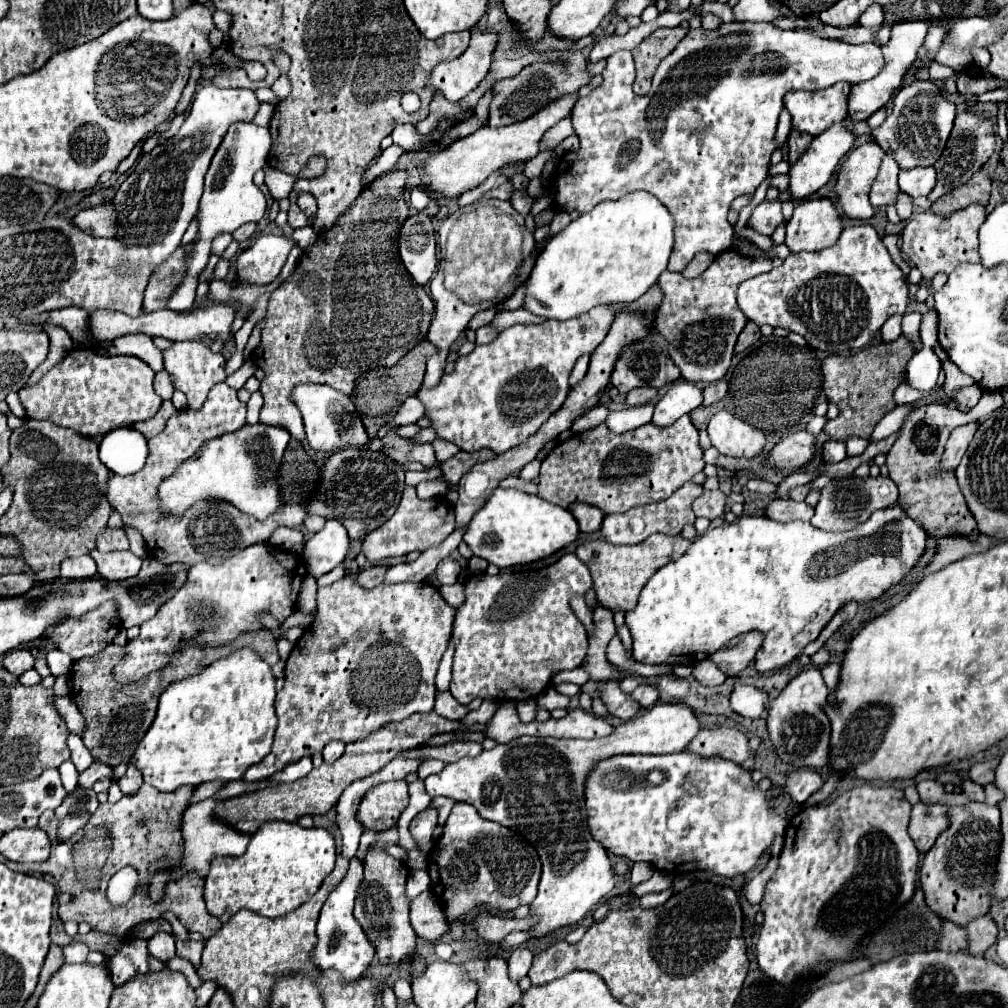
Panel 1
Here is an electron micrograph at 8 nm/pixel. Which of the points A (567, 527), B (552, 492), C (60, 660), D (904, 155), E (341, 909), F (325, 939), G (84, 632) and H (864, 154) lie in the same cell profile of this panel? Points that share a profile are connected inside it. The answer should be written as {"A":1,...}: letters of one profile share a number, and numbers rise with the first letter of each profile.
{"A":1,"B":2,"C":3,"D":4,"E":5,"F":5,"G":6,"H":7}

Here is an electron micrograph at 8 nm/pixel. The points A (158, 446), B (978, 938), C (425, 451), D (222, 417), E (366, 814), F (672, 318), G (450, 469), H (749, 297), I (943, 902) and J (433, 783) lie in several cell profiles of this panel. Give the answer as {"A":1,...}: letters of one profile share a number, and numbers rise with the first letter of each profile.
{"A":1,"B":2,"C":3,"D":1,"E":4,"F":5,"G":6,"H":7,"I":8,"J":9}

